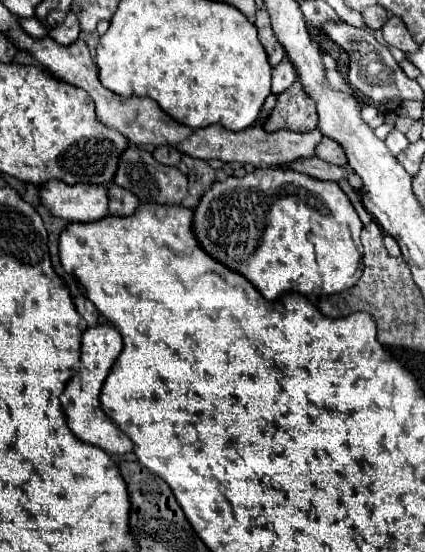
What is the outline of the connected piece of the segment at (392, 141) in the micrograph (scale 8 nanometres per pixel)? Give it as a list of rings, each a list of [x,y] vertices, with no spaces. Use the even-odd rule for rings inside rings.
[[[393,128],[393,130],[389,132],[389,136],[385,138],[385,144],[387,144],[389,152],[391,152],[393,156],[397,156],[399,152],[403,152],[403,150],[409,146],[409,140],[407,140],[407,136],[405,136],[403,132],[399,132],[397,128]]]

